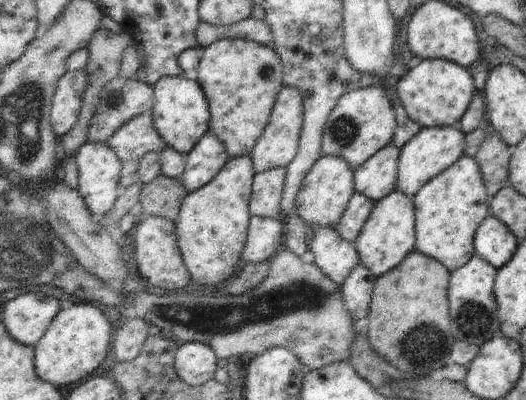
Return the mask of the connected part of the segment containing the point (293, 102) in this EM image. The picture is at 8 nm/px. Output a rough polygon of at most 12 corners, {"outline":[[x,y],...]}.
{"outline":[[283,86],[249,154],[255,173],[287,167],[303,125],[299,88]]}

